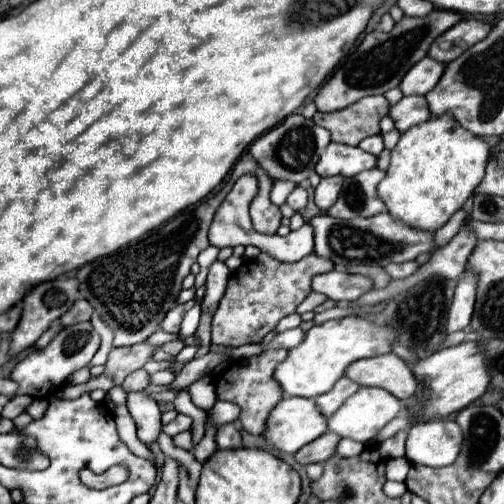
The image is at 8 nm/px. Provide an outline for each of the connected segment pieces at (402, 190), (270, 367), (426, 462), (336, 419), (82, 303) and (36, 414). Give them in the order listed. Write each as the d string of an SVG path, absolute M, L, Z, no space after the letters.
M451 114L431 116L427 122L417 124L401 134L397 146L391 150L391 164L387 168L387 176L379 184L379 196L383 198L387 212L403 220L405 224L411 224L423 230L437 230L475 192L477 184L485 176L489 156L491 156L489 144L483 138L467 132L455 118L451 118Z
M263 350L261 354L255 354L245 360L235 360L231 366L227 366L223 372L217 374L215 380L215 392L217 400L229 400L235 402L241 408L239 422L243 430L249 434L263 434L265 420L271 412L271 408L281 400L281 388L273 380L275 364L279 364L287 356L287 350Z
M431 420L409 428L407 460L431 468L453 464L463 442L461 428L453 420Z
M359 388L359 392L349 396L343 408L327 420L327 426L341 438L369 442L401 408L403 404L383 388Z
M77 300L61 318L59 318L59 322L63 324L63 326L71 326L71 324L75 324L75 322L83 322L83 320L89 320L91 318L91 314L93 314L93 308L91 308L91 304L87 304L87 300Z
M33 400L33 404L31 404L31 406L29 406L25 412L29 412L29 416L37 420L37 418L45 416L47 406L49 406L49 402L47 402L47 400Z

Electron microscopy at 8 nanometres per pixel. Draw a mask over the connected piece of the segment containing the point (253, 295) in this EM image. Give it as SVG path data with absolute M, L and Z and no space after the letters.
M261 252L253 260L245 260L243 266L231 274L227 290L213 316L211 342L227 348L259 344L267 332L275 330L281 318L297 310L297 306L311 292L311 280L317 274L329 270L333 270L333 262L317 256L315 252L311 252L299 262L281 262L267 252Z

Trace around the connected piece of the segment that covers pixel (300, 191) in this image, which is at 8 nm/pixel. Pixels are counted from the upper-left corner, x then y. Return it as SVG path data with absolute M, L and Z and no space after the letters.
M297 186L297 188L287 196L287 204L289 204L293 210L303 210L305 204L307 204L307 192L305 192L305 188Z

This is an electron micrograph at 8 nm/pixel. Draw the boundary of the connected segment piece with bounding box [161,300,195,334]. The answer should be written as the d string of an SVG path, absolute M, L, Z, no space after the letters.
M189 300L185 304L177 304L175 308L171 308L171 312L167 312L163 324L161 324L161 330L169 332L169 334L177 334L179 332L179 326L181 326L181 320L185 316L187 310L191 310L191 306L195 304L195 300Z

